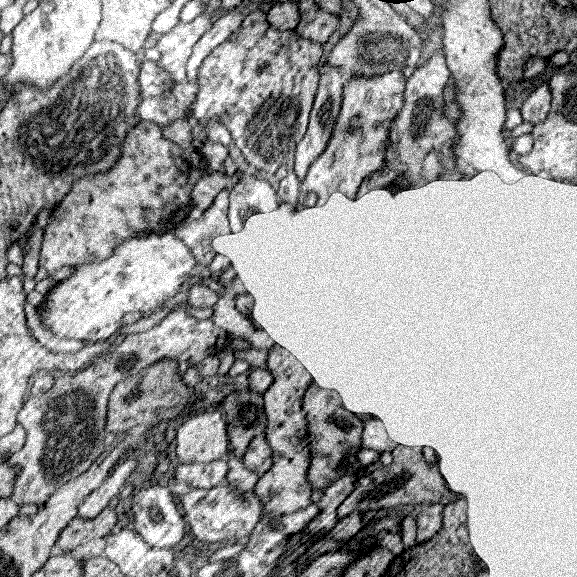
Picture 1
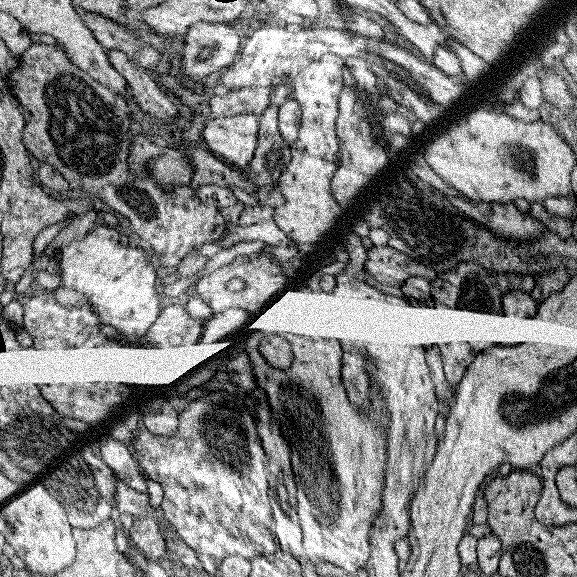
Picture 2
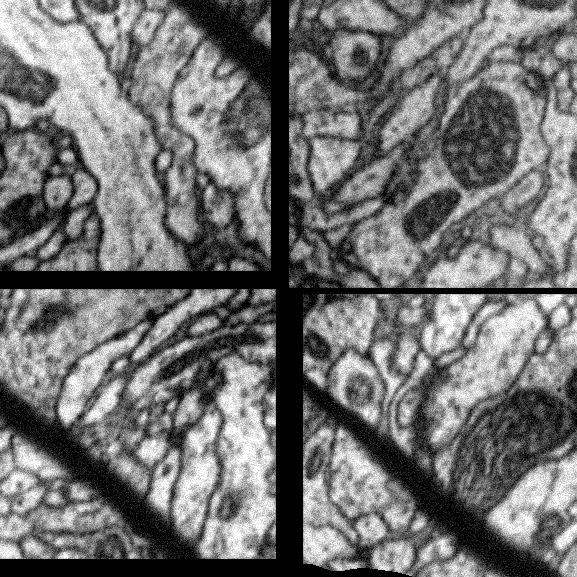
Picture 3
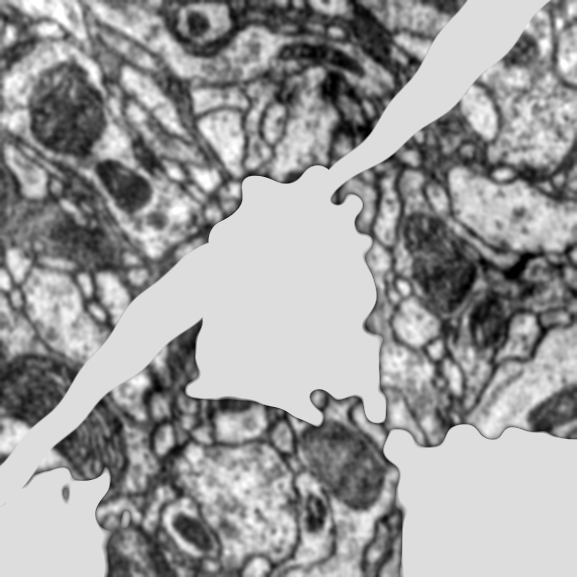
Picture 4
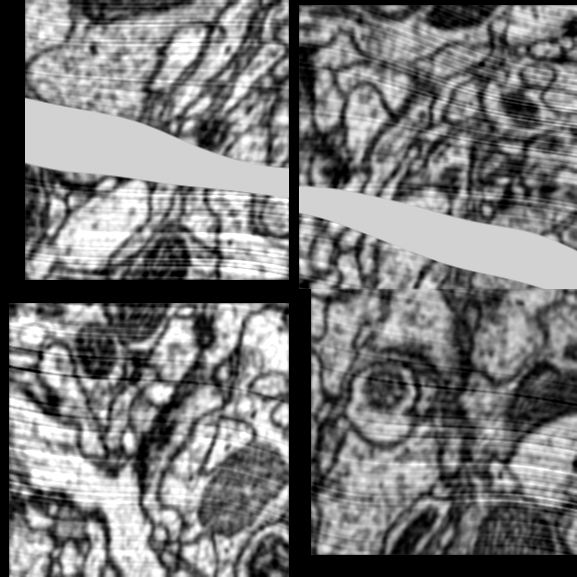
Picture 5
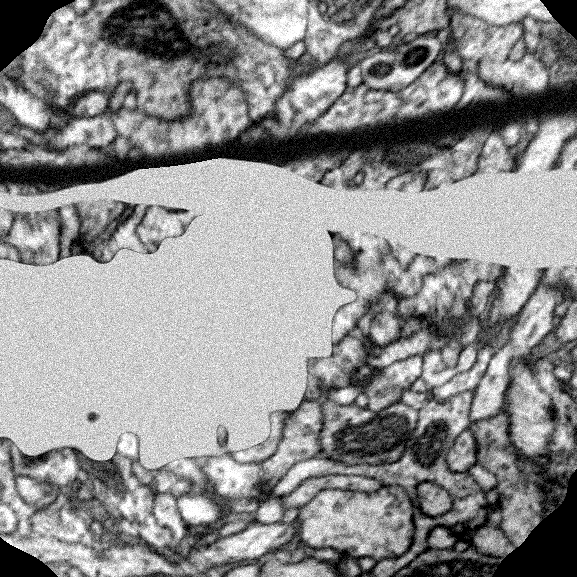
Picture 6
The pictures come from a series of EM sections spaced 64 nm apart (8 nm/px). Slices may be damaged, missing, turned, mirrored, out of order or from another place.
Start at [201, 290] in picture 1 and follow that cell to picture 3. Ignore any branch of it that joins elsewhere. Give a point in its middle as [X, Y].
[361, 282]

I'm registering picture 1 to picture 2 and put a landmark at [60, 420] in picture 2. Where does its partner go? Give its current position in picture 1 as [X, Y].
[76, 176]

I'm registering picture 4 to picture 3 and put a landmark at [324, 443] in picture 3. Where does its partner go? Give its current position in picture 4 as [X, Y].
[303, 479]

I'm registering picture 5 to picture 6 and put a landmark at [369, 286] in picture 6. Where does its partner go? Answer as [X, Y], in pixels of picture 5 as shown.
[245, 385]

